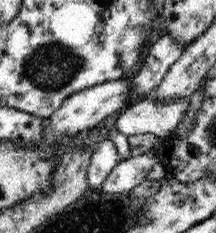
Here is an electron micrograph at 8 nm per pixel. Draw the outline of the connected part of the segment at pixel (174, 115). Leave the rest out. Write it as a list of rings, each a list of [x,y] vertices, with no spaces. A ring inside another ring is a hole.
[[[142,98],[117,114],[112,122],[128,137],[149,132],[162,139],[178,128],[189,107],[189,98],[172,98],[166,102]]]

